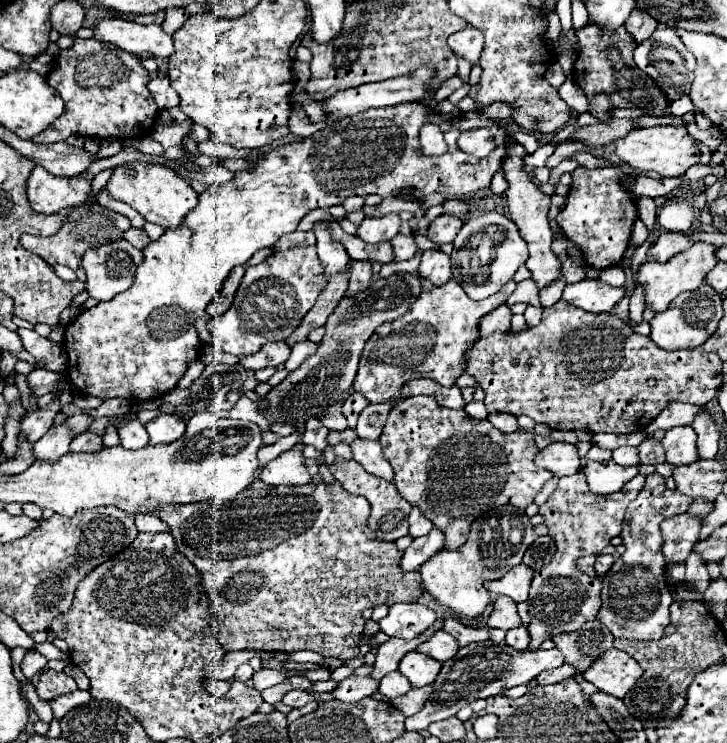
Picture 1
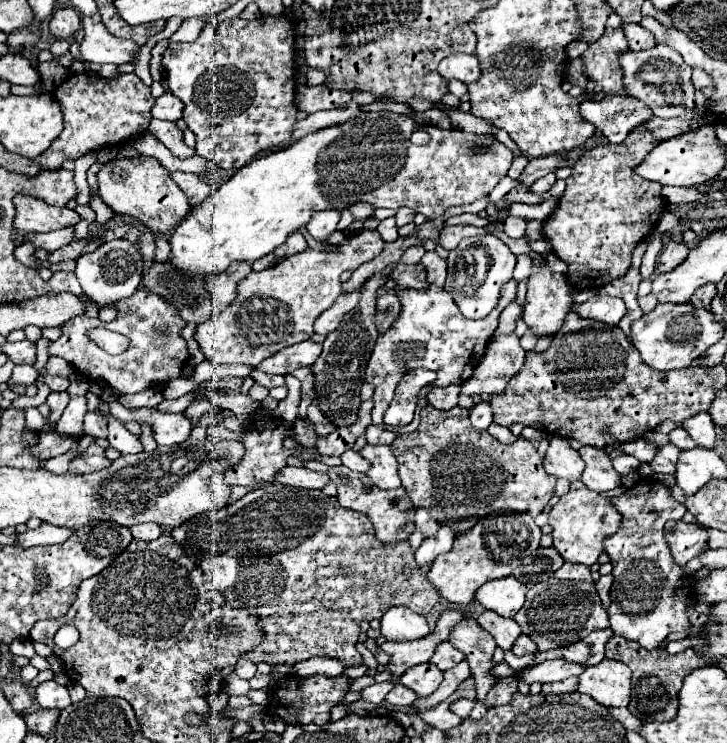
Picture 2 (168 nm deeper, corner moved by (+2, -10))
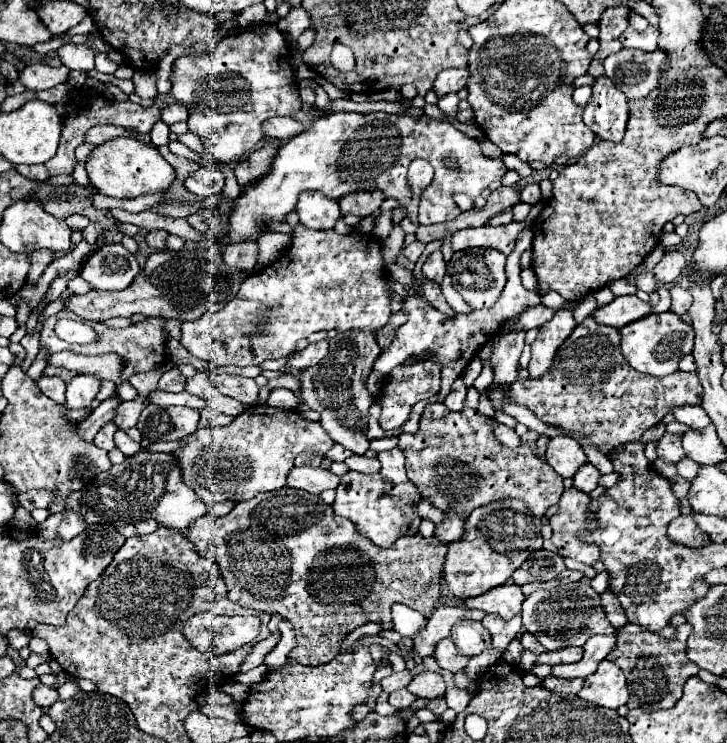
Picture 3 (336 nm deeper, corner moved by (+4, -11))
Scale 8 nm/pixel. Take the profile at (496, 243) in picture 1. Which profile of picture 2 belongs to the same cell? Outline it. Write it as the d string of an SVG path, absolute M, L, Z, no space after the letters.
M486 234L462 240L458 248L448 254L446 262L448 262L448 278L444 290L452 294L454 302L458 304L460 312L466 318L484 318L498 304L504 284L512 280L516 256L500 238L496 238L494 234Z

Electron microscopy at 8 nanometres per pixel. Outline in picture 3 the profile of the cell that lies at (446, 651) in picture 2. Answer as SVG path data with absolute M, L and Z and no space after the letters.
M450 637L448 639L442 639L438 643L438 647L436 647L436 663L442 669L446 669L450 673L458 673L458 671L462 671L468 665L468 661L470 661L470 657L460 655Z

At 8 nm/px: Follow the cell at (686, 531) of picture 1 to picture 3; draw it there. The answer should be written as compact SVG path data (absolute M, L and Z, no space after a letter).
M680 515L678 519L674 519L668 527L668 537L674 543L682 543L686 547L702 547L702 545L710 543L708 535L704 531L700 531L700 527L692 519L692 515Z

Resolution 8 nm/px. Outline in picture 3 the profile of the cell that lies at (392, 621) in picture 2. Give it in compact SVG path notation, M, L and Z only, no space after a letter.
M394 605L392 619L394 619L394 631L398 631L402 637L414 637L426 623L426 619L418 611L406 605Z

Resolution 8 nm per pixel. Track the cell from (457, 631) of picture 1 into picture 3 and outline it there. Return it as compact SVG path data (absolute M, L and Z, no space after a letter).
M460 621L452 627L452 639L462 655L474 657L490 649L490 635L480 621Z

